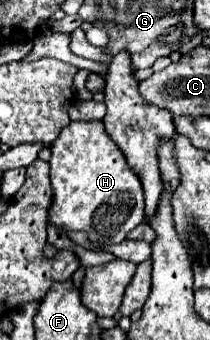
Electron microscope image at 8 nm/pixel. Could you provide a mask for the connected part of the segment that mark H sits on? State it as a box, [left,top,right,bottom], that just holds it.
[48,121,144,251]

